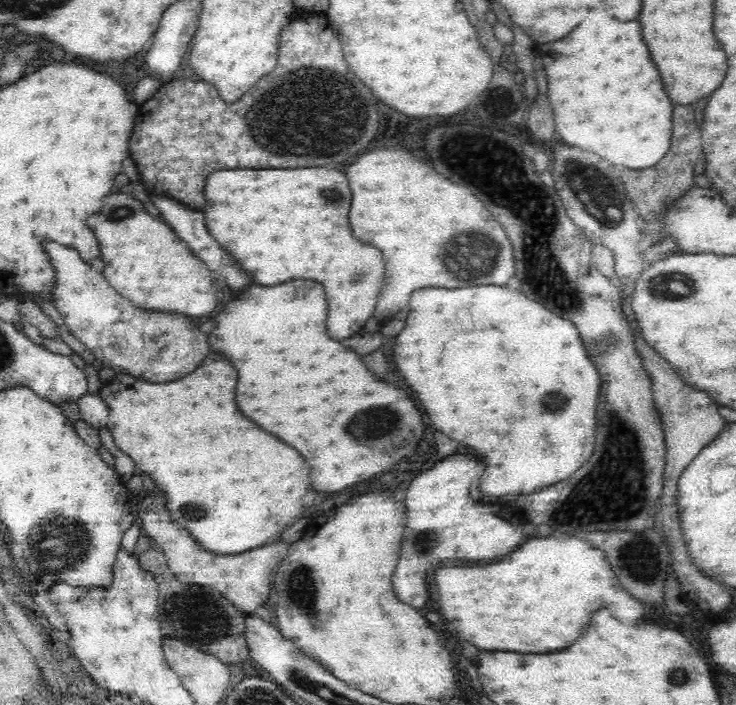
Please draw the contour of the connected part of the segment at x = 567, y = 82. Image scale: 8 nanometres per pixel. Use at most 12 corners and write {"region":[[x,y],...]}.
{"region":[[636,20],[538,52],[560,140],[658,164],[674,106]]}

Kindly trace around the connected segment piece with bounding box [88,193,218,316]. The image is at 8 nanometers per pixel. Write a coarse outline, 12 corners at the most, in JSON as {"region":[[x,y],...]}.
{"region":[[144,204],[88,220],[101,273],[138,308],[204,316],[210,272]]}

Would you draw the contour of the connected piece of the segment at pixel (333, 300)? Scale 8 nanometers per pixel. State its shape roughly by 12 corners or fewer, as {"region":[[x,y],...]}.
{"region":[[330,168],[206,178],[210,234],[256,284],[318,280],[334,340],[385,275]]}

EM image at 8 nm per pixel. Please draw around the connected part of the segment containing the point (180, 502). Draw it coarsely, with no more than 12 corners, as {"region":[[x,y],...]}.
{"region":[[210,350],[180,380],[117,373],[107,428],[200,548],[298,522],[294,448],[238,412]]}

